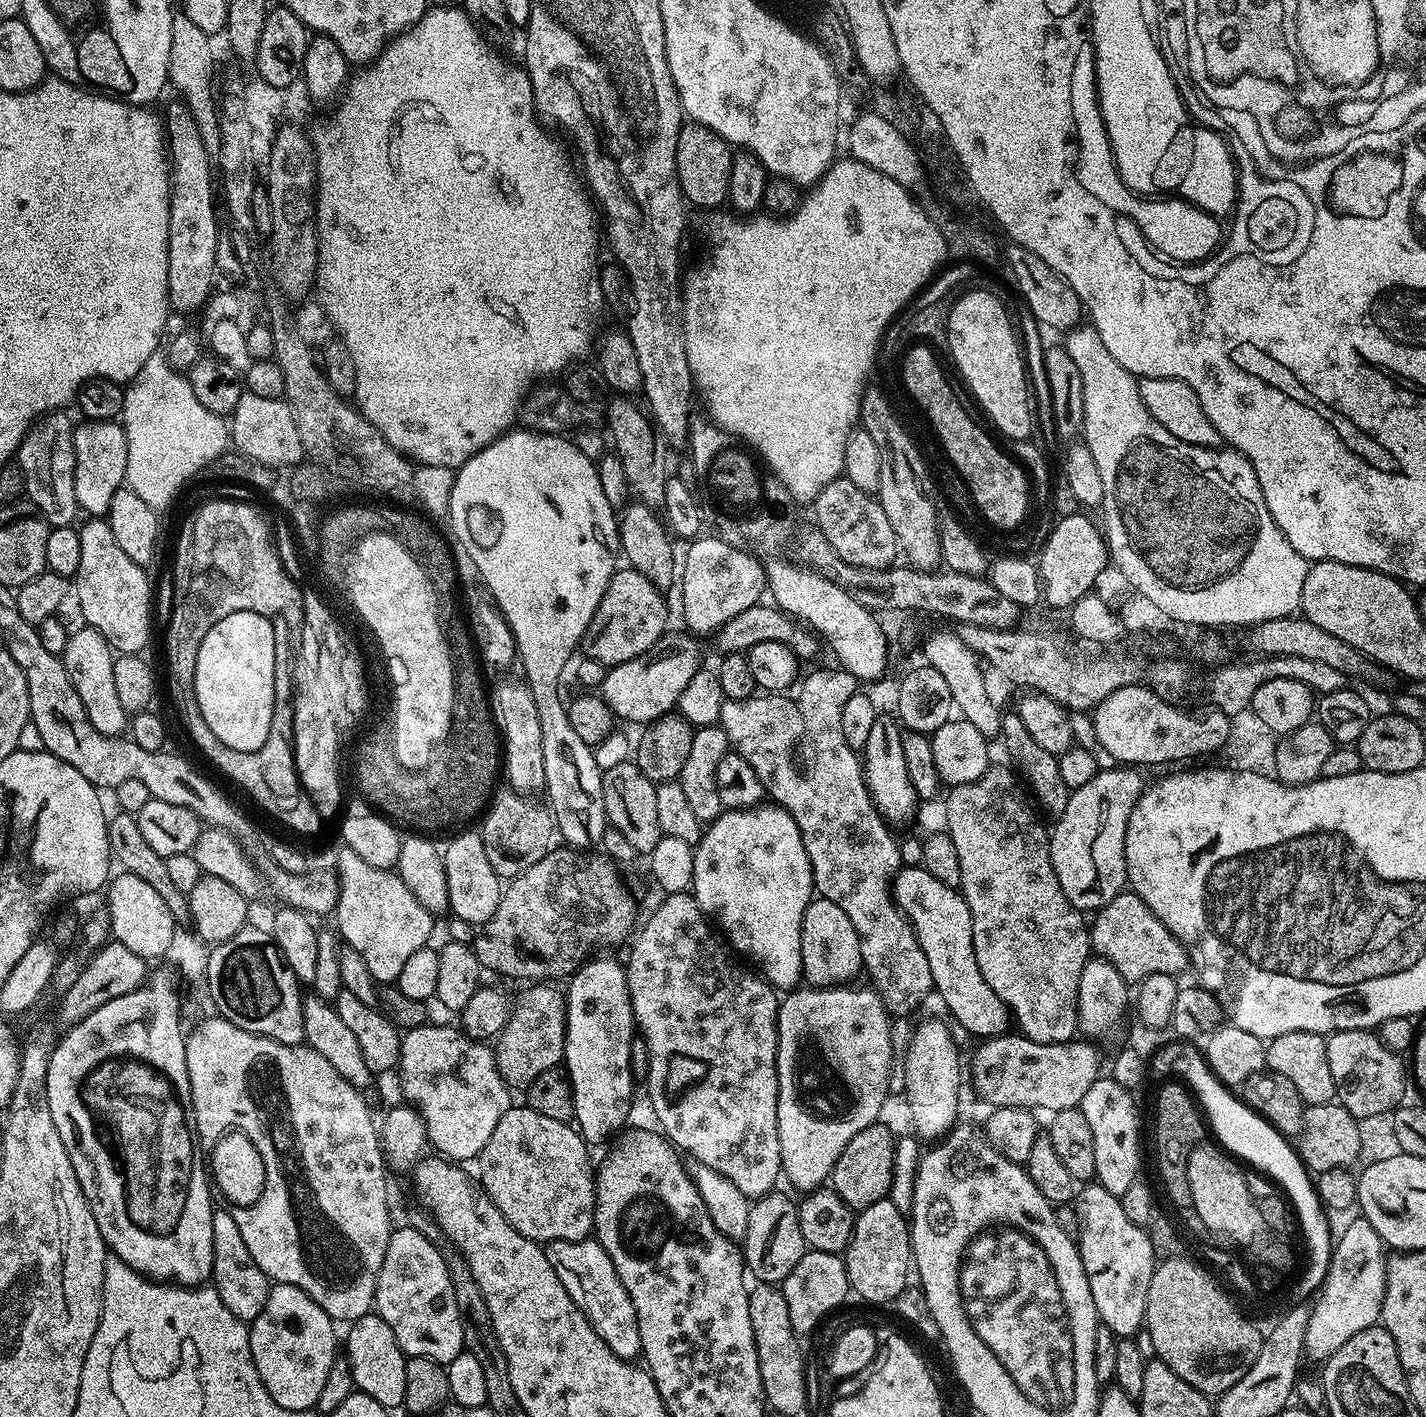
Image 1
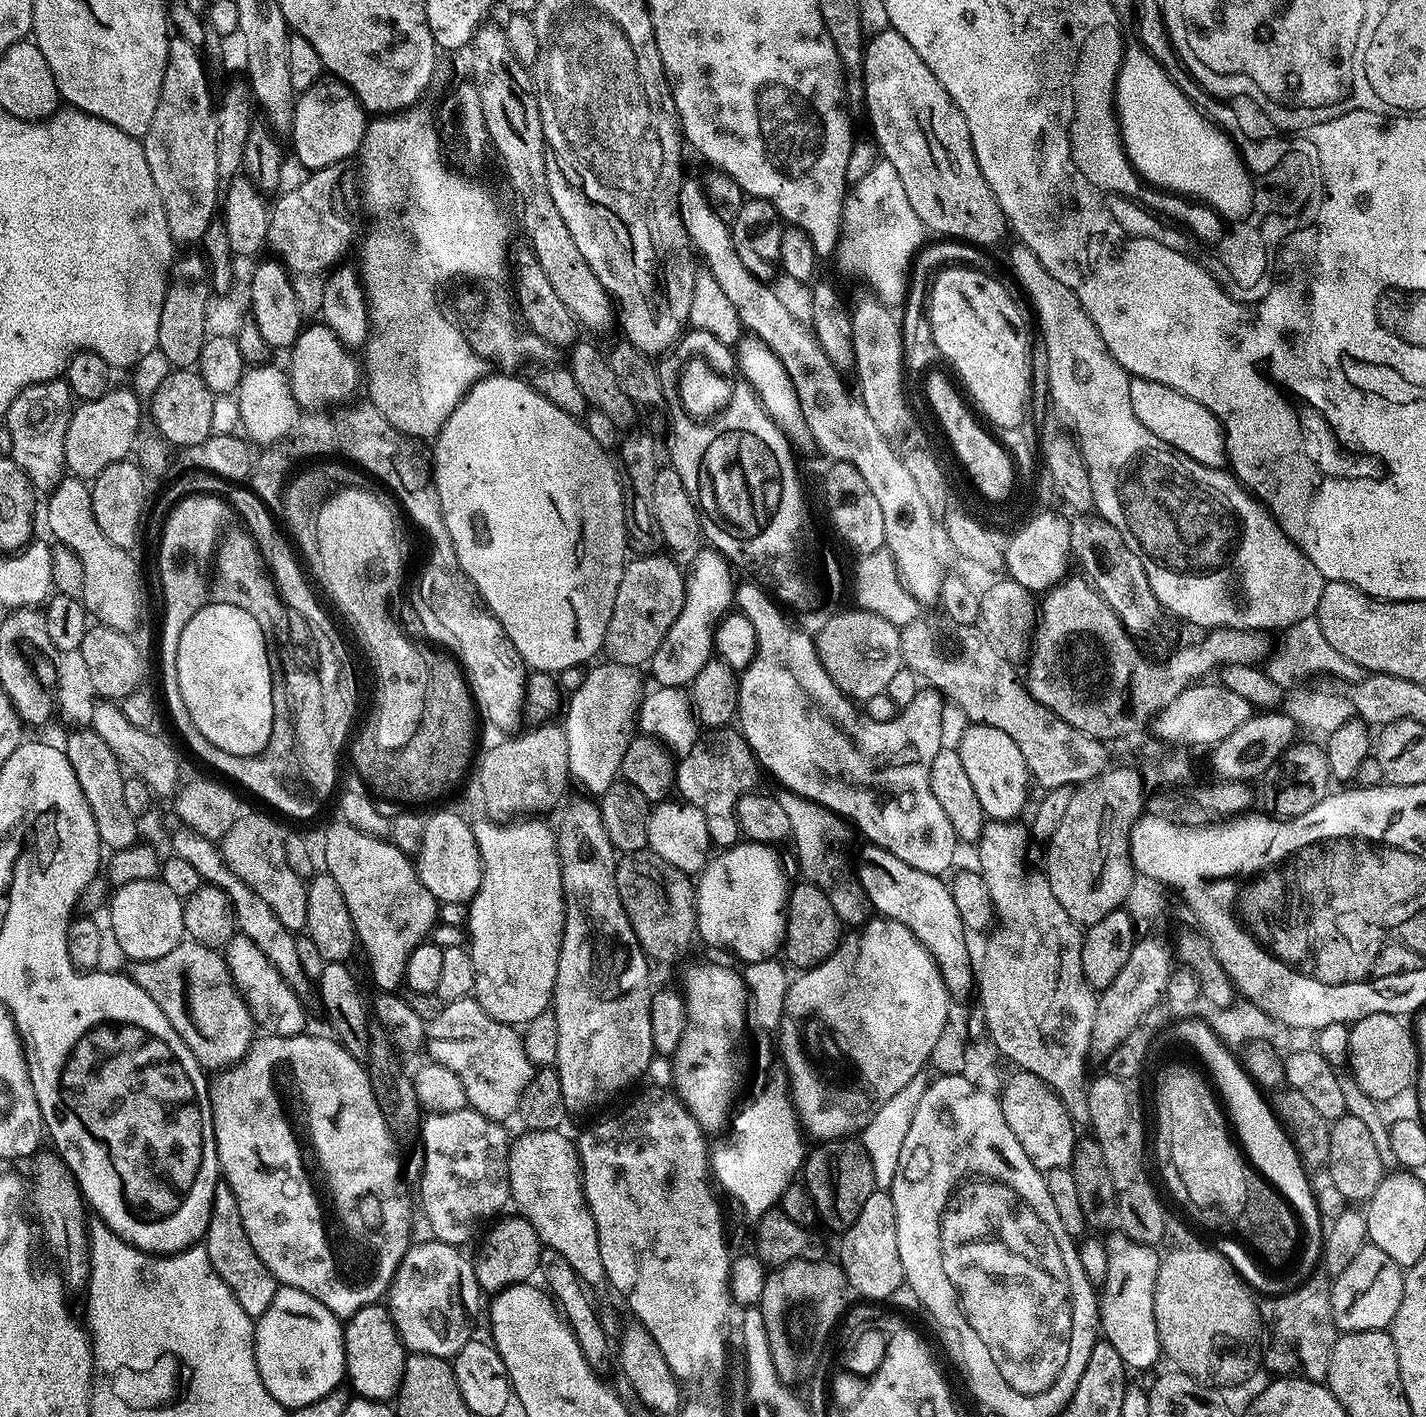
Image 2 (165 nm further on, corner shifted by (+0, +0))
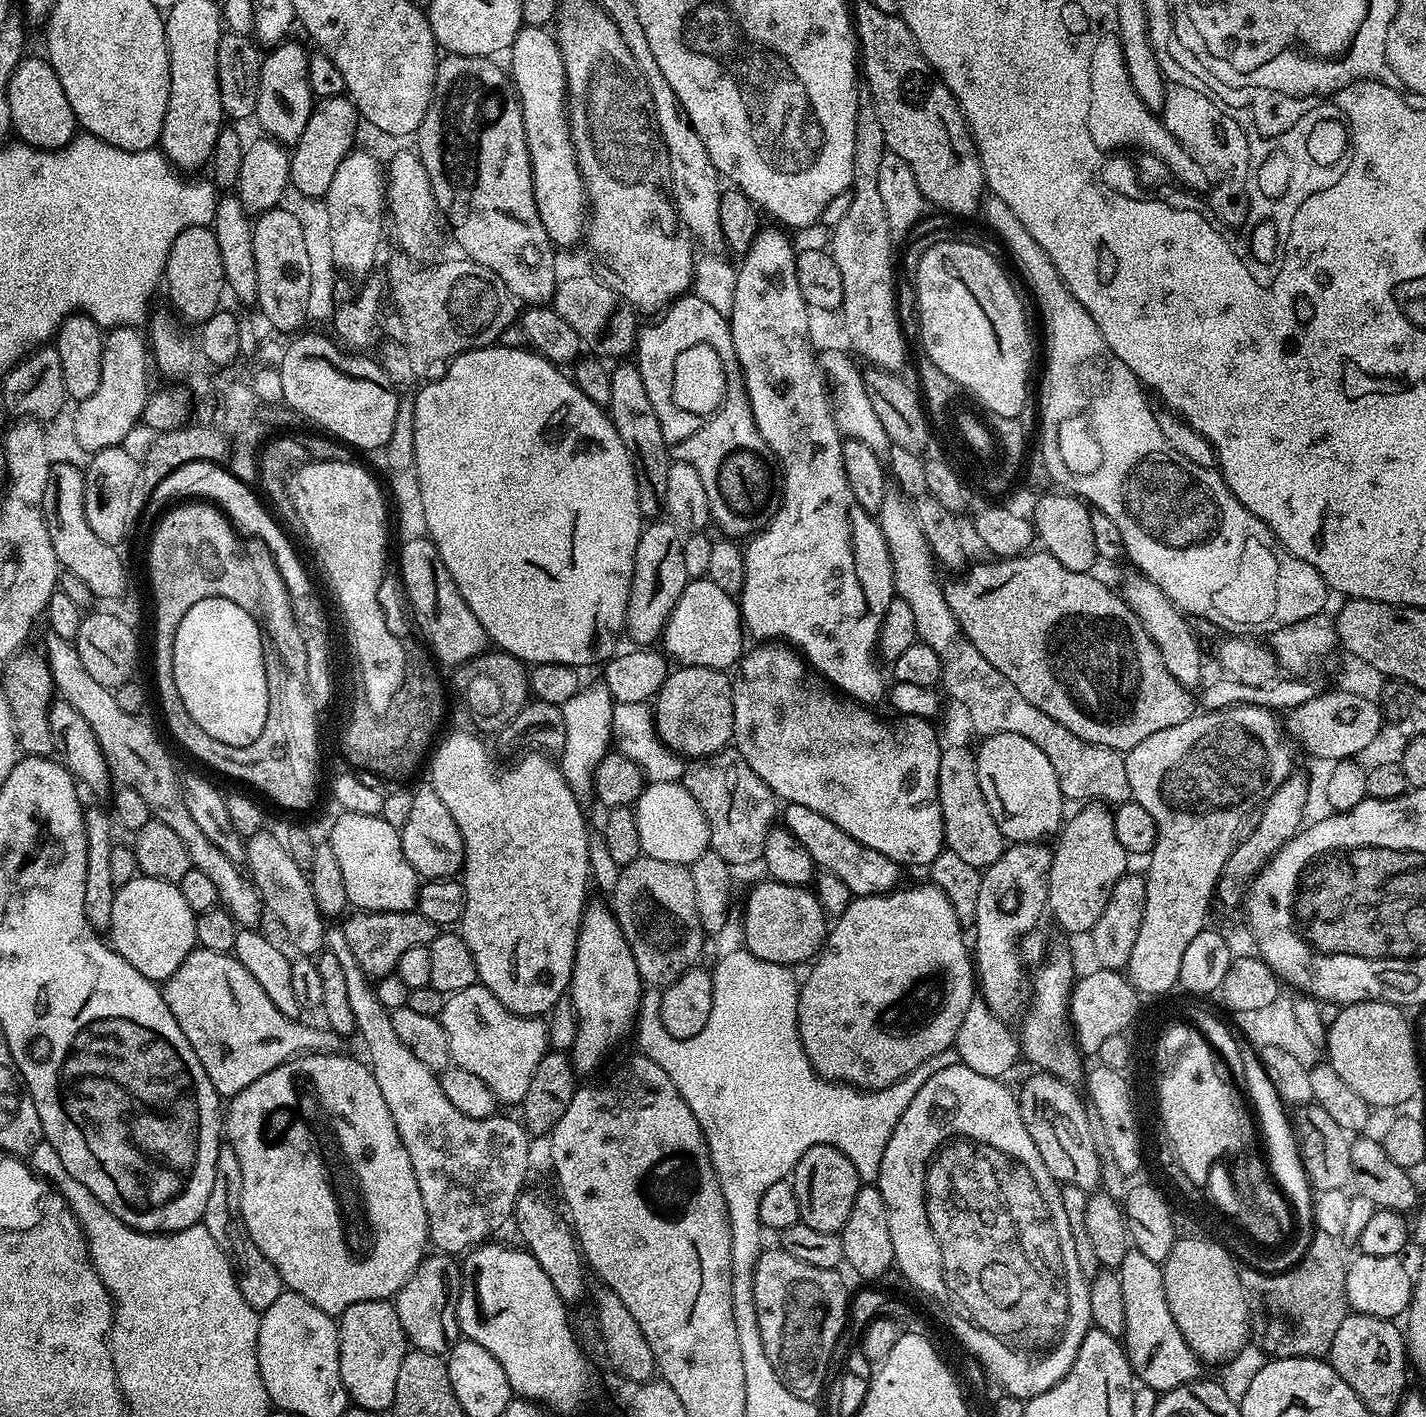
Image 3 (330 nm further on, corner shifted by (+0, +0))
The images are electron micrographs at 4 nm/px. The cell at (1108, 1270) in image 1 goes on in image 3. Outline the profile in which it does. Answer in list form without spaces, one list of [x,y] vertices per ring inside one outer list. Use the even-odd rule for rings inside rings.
[[[1130,1250],[1126,1258],[1122,1258],[1118,1273],[1125,1310],[1122,1343],[1128,1360],[1132,1363],[1135,1379],[1161,1394],[1192,1380],[1201,1379],[1202,1362],[1196,1357],[1194,1350],[1190,1350],[1186,1338],[1182,1338],[1182,1330],[1178,1330],[1178,1322],[1174,1322],[1174,1314],[1170,1314],[1164,1289],[1163,1267],[1146,1258],[1146,1254]]]

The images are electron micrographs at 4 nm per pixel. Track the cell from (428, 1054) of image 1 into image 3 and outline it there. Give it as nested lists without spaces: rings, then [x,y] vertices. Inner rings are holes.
[[[479,982],[466,986],[466,990],[451,993],[445,999],[438,1019],[446,1030],[451,1063],[455,1067],[470,1070],[470,1074],[482,1078],[501,1105],[516,1106],[526,1098],[530,1078],[534,1078],[538,1062],[542,1062],[544,1053],[550,1048],[548,1025],[543,1019],[515,1016]]]

